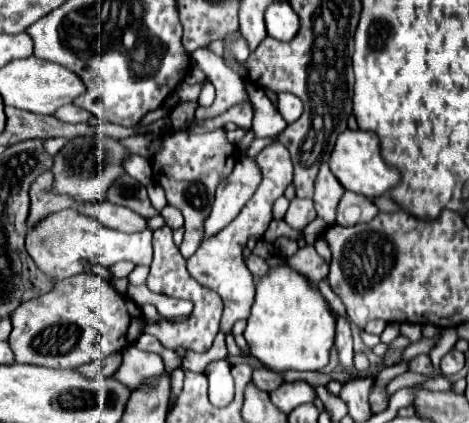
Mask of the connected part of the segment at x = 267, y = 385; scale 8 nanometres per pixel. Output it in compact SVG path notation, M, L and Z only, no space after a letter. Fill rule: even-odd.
M254 369L252 374L254 384L263 391L271 392L277 389L283 379L280 375L267 370Z

